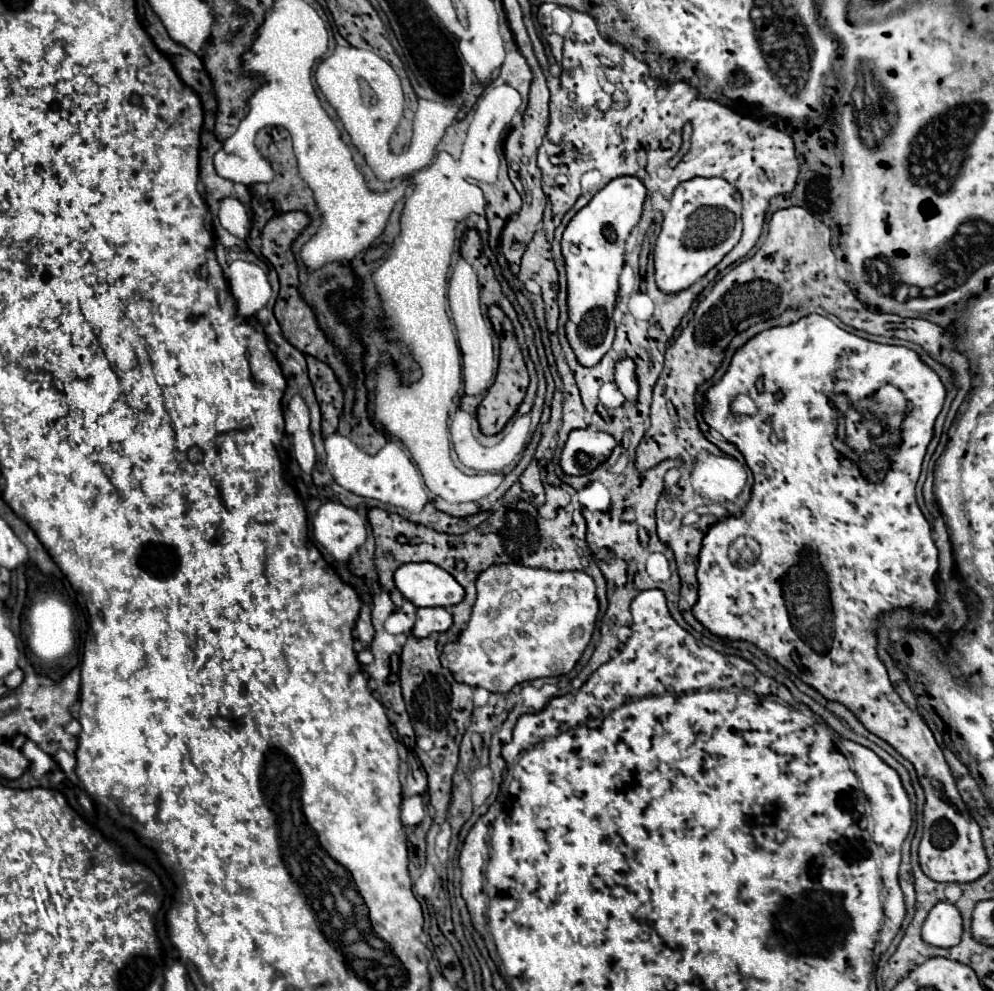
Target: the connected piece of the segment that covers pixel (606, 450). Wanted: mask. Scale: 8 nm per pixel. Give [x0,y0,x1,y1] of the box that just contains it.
[561,429,615,475]

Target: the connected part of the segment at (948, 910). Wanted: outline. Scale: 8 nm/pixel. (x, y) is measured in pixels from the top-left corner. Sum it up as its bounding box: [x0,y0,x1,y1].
[923,901,963,947]

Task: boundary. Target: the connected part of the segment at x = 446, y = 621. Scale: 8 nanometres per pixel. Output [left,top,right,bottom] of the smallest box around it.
[413,607,453,637]

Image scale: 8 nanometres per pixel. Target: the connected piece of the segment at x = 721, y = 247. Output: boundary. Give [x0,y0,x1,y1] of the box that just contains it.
[655,177,741,293]

